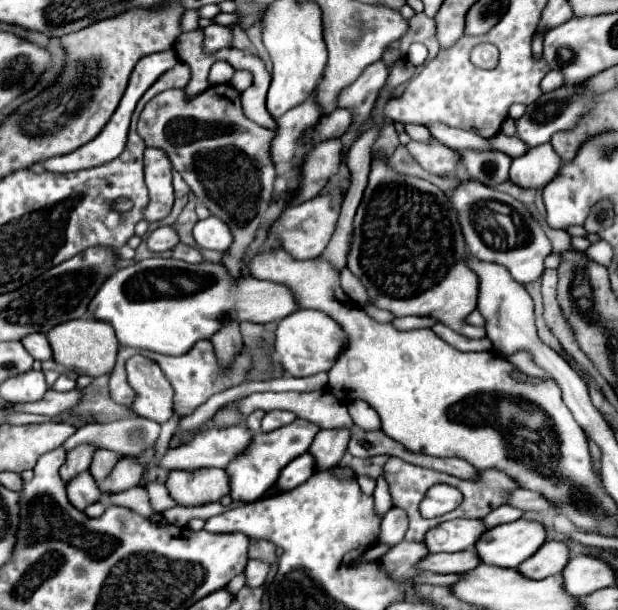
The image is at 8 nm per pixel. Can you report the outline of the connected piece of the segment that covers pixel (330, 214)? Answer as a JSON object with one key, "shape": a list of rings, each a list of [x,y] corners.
{"shape":[[[325,193],[325,195],[317,195],[315,199],[305,201],[301,205],[287,207],[281,213],[281,217],[273,223],[271,231],[279,241],[283,241],[283,249],[287,253],[291,253],[293,257],[313,259],[313,257],[319,257],[325,251],[331,235],[335,233],[337,219],[339,219],[339,205],[333,203],[333,197],[329,193]]]}

